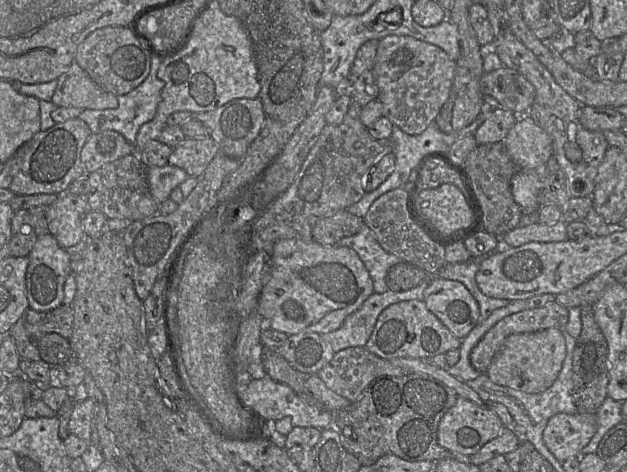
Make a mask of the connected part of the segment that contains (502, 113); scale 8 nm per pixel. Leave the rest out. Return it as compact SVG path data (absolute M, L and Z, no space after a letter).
M494 109L474 132L478 145L502 142L518 117L510 110Z

